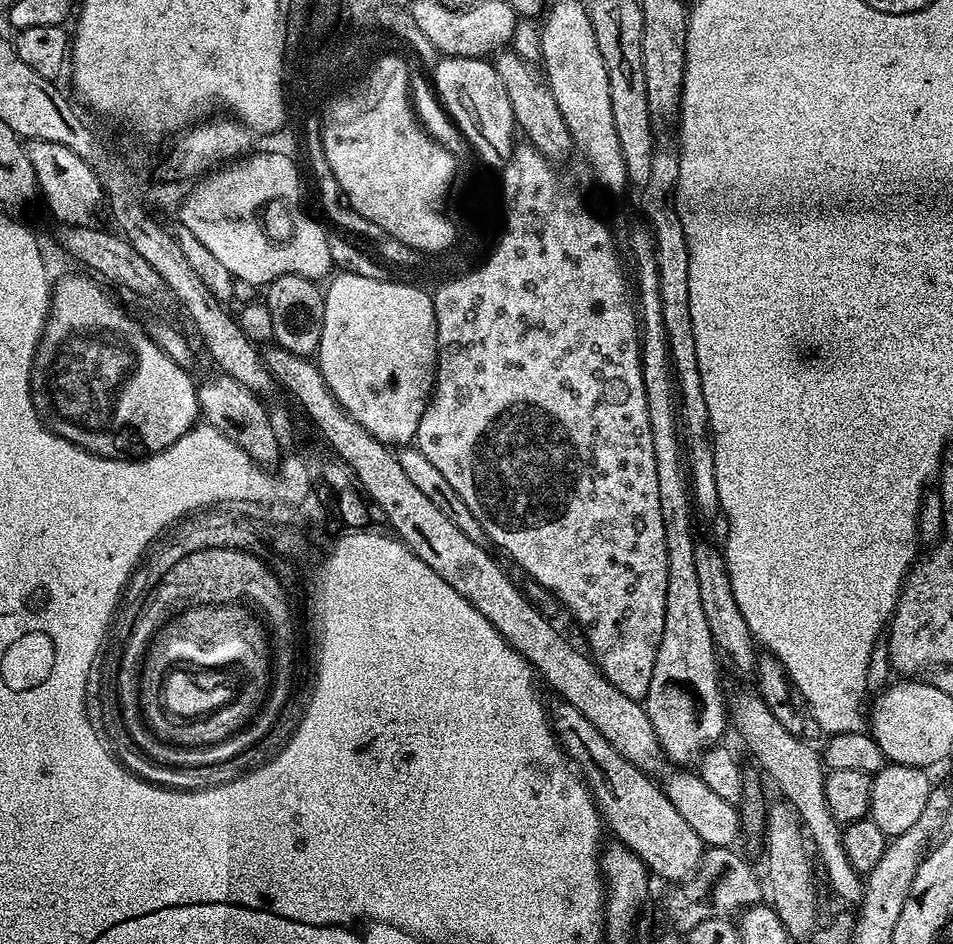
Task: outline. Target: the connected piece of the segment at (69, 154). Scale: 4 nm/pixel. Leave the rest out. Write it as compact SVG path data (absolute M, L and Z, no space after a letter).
M30 140L26 144L30 164L34 166L34 174L40 186L39 195L48 199L48 208L52 211L54 221L61 225L86 227L93 223L96 211L105 203L104 191L98 182L96 172L74 150L62 146L58 142Z

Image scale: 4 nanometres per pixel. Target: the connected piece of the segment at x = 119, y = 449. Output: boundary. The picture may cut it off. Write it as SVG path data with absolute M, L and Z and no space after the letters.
M88 274L84 275L86 276L64 276L61 280L55 281L52 290L52 310L48 313L48 321L32 363L32 383L30 385L32 401L46 417L46 423L52 431L57 432L62 438L74 442L78 447L85 448L88 452L115 460L139 458L145 454L161 452L163 448L169 448L171 444L178 442L178 438L182 438L182 434L186 434L190 429L196 427L201 419L200 403L196 397L197 381L188 377L191 376L189 369L178 366L178 362L174 362L171 358L166 358L166 354L159 345L153 342L151 335L147 331L144 333L143 326L138 321L131 320L124 313L123 306L106 289L100 288L101 281L99 279Z

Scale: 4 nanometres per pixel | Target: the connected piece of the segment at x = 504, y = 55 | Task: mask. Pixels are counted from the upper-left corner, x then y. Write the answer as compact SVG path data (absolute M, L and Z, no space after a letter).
M501 50L495 53L494 63L498 70L498 78L502 78L502 86L506 86L506 94L510 94L510 106L514 110L517 129L523 135L524 132L528 135L525 136L527 141L532 147L537 148L547 160L559 162L559 160L566 159L568 151L573 151L574 143L570 130L558 110L558 102L554 102L554 94L548 89L548 81L533 65L527 64L526 61L523 61L518 54L511 50Z

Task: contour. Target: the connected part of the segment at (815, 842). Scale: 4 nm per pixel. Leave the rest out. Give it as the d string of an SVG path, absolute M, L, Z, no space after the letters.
M759 691L731 693L727 705L731 727L740 731L744 744L760 759L764 772L784 791L783 799L791 804L800 817L807 837L813 849L820 851L820 860L824 863L824 876L828 884L852 906L859 905L864 897L864 880L861 873L850 866L850 858L846 858L844 849L844 833L842 826L830 814L830 806L826 806L826 790L824 778L826 769L819 751L816 752L797 733L791 732L770 710L770 706L760 697Z

